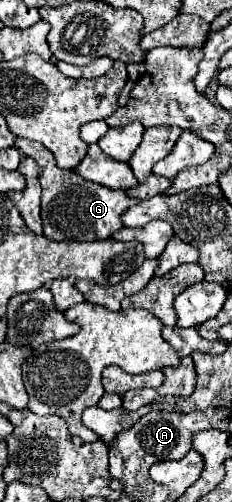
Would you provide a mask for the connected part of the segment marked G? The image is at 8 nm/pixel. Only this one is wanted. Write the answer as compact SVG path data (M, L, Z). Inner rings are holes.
M16 138L16 148L20 148L26 156L32 156L38 164L38 180L42 186L42 222L44 236L54 240L102 240L110 238L114 232L124 228L120 216L124 210L136 204L136 200L128 198L124 190L110 190L96 182L88 182L80 178L74 170L62 170L56 166L54 156L38 142L28 138Z

